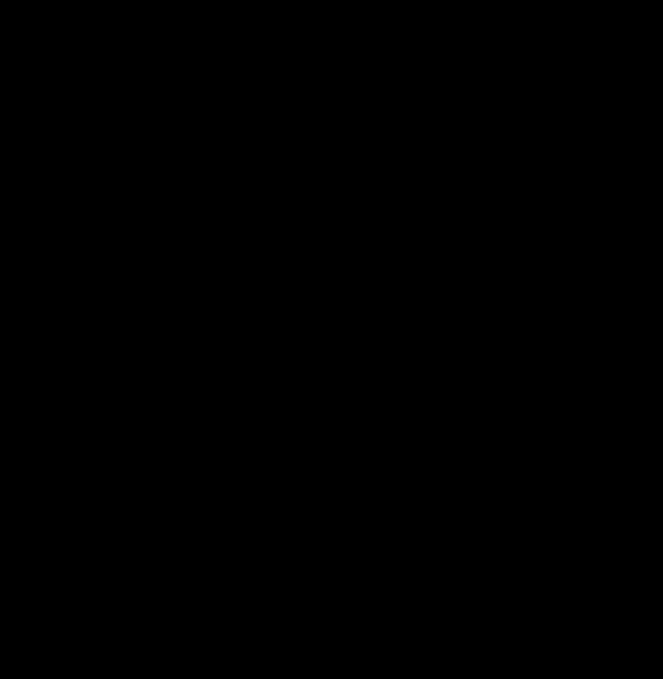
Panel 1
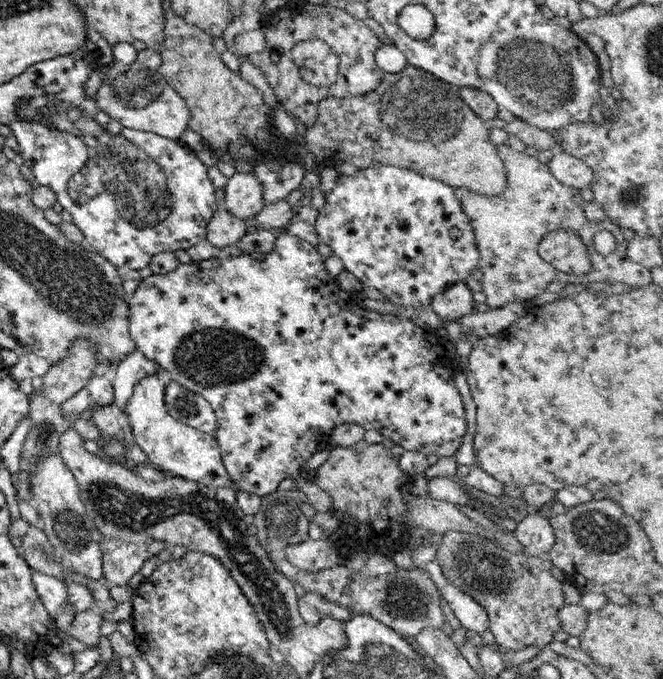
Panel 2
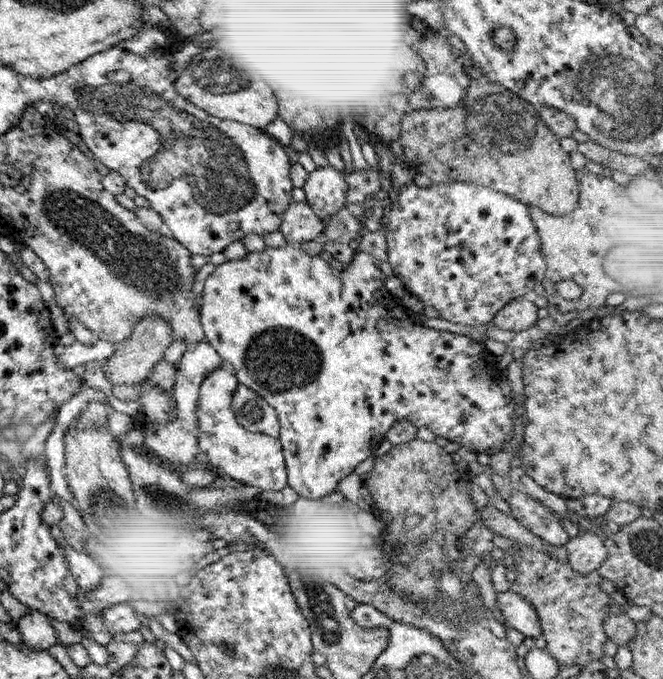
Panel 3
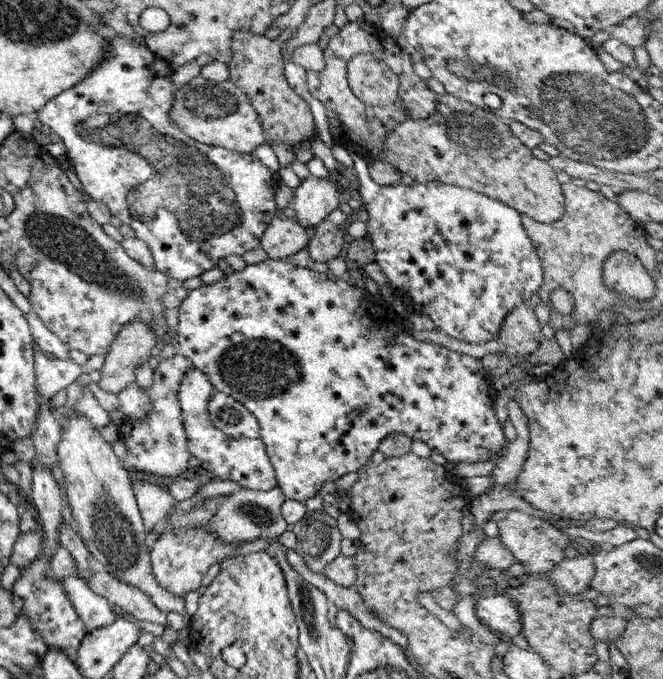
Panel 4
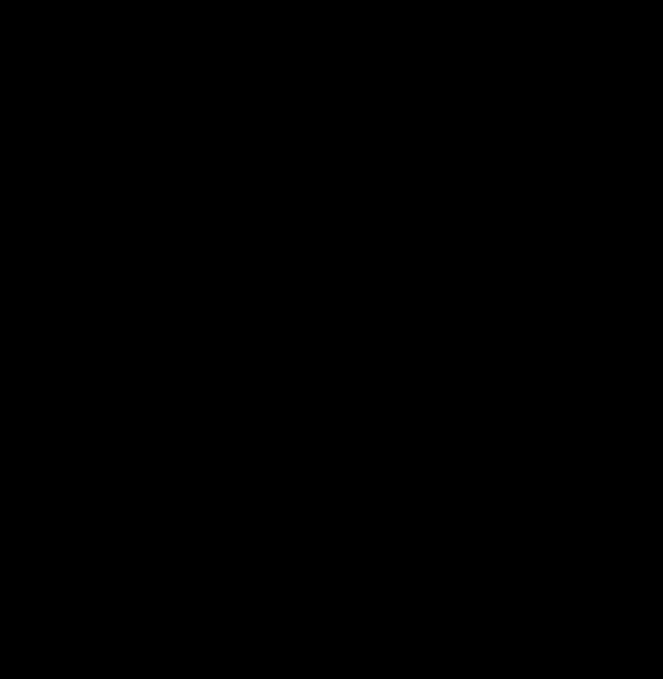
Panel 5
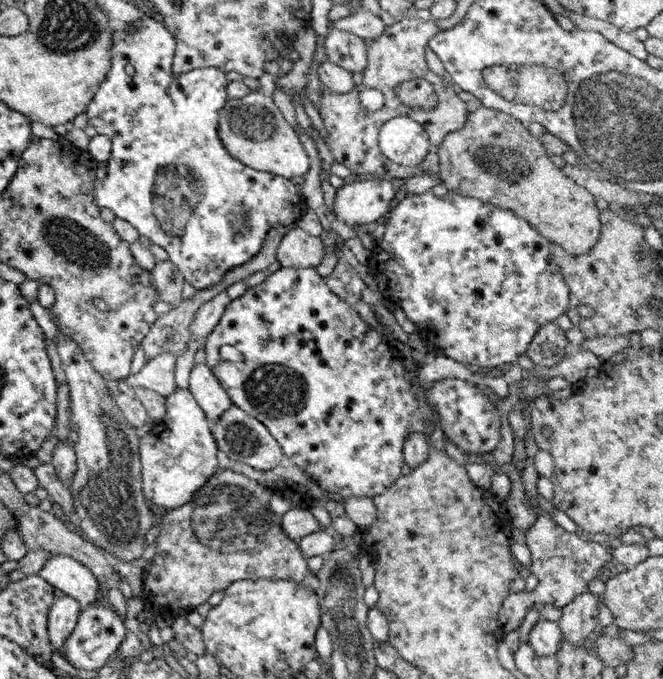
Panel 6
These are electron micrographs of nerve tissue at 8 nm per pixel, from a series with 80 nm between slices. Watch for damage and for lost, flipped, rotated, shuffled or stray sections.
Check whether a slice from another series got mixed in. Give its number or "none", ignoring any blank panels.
none

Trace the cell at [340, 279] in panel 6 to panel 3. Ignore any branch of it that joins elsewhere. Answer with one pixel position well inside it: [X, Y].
[345, 227]

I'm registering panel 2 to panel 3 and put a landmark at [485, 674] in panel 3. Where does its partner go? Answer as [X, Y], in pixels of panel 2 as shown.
[438, 664]

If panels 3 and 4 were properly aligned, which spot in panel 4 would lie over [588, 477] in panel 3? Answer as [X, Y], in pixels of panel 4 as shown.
[586, 505]

